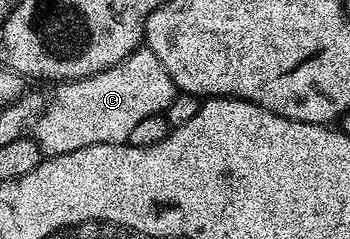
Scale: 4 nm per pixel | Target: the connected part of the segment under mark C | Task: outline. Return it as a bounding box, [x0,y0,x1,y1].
[34,48,178,155]

